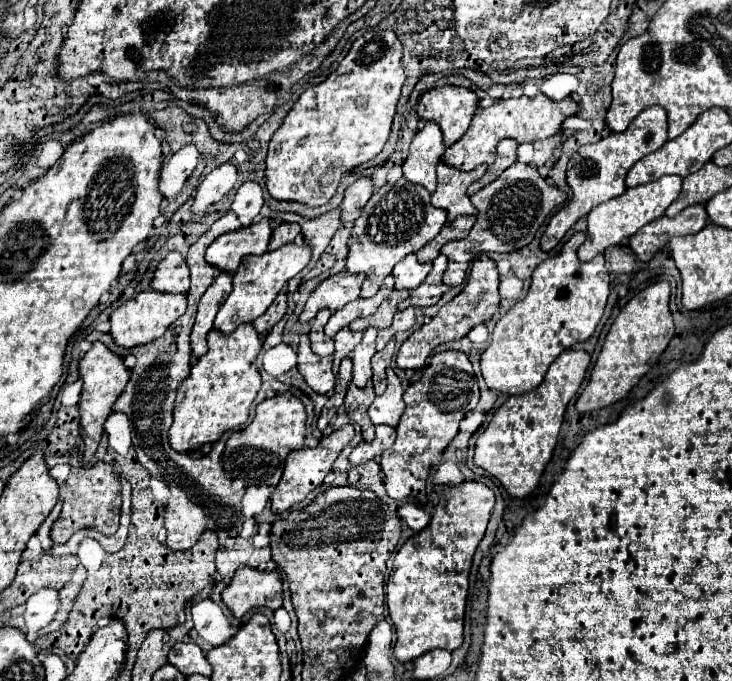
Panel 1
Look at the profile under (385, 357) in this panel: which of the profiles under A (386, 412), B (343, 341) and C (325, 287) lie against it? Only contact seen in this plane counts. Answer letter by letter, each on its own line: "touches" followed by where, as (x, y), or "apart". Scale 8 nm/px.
A: touches (385, 373)
B: apart
C: apart

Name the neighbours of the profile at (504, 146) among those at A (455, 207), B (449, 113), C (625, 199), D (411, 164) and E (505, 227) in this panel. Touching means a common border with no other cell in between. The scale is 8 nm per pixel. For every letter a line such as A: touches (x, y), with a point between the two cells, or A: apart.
A: touches (475, 181)
B: apart
C: apart
D: apart
E: touches (494, 180)

